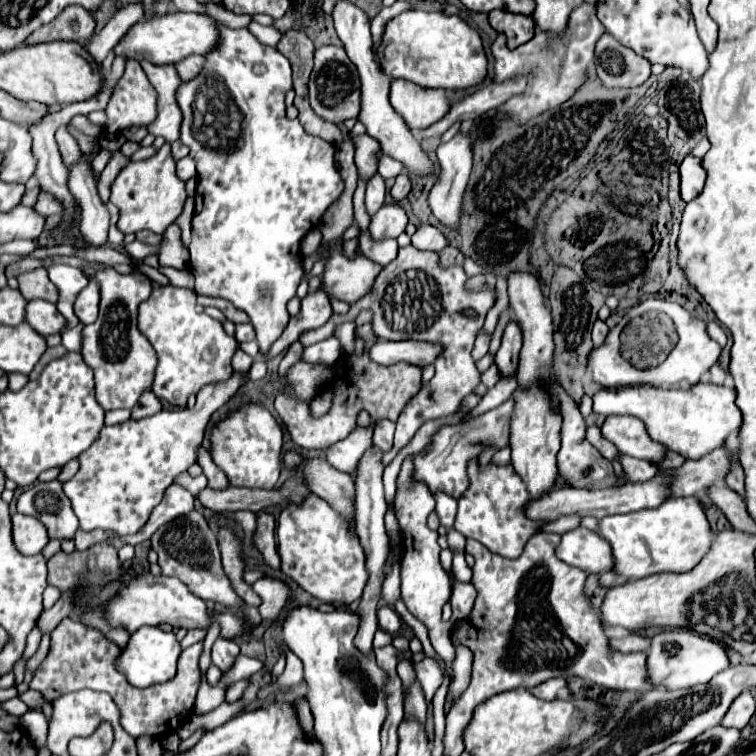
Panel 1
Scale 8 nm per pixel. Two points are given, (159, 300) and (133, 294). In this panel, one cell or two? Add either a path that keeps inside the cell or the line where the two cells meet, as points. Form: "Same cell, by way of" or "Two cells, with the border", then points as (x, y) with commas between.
Two cells, with the border (158, 355), (154, 347), (151, 347), (150, 341), (140, 332), (137, 323), (138, 308), (144, 300), (150, 297), (155, 286)

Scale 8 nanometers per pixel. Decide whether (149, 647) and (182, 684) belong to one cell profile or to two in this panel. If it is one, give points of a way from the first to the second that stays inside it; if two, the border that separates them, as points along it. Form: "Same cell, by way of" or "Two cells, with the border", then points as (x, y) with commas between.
Two cells, with the border (118, 671), (123, 673), (126, 680), (136, 688), (149, 688), (152, 684), (166, 683), (168, 680), (174, 679), (176, 675), (181, 650)

